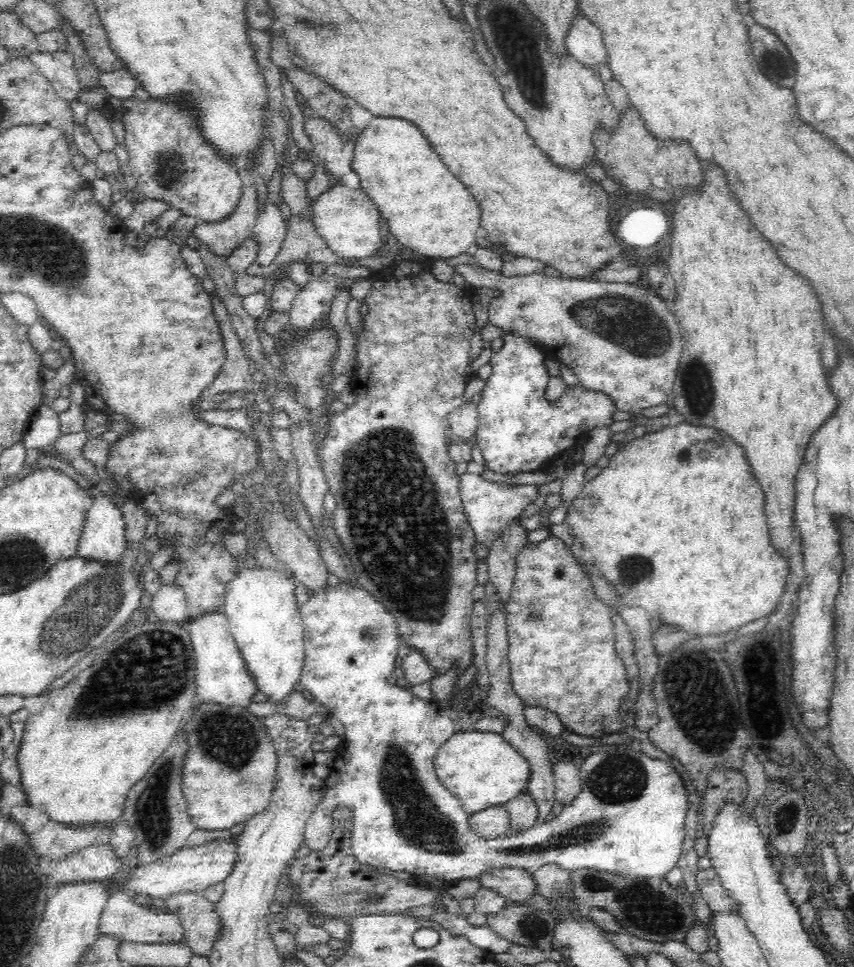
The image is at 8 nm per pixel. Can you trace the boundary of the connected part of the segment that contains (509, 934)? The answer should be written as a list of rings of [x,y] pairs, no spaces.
[[[510,901],[496,912],[487,914],[487,925],[498,936],[509,940],[511,943],[530,945],[545,951],[552,950],[554,918],[550,911],[534,907],[526,901]]]

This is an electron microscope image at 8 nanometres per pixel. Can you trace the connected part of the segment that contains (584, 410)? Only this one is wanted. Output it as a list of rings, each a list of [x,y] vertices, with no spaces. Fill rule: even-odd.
[[[516,331],[504,332],[502,335],[502,348],[498,352],[493,352],[490,356],[490,366],[492,373],[486,379],[486,384],[482,388],[482,399],[477,404],[478,424],[475,432],[476,444],[482,450],[484,467],[494,472],[502,474],[520,474],[520,472],[536,472],[558,454],[568,451],[574,444],[582,442],[582,438],[587,438],[594,428],[604,428],[614,424],[614,412],[617,411],[614,399],[597,392],[587,390],[584,386],[568,386],[564,394],[558,400],[548,400],[546,398],[546,388],[549,374],[544,366],[546,356],[540,351],[540,347],[526,335],[520,335]]]

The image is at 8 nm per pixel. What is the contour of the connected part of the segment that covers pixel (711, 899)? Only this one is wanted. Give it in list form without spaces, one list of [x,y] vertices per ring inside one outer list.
[[[712,868],[700,870],[696,876],[697,889],[701,897],[709,906],[710,911],[721,911],[722,909],[736,909],[728,891],[722,886],[720,878]]]

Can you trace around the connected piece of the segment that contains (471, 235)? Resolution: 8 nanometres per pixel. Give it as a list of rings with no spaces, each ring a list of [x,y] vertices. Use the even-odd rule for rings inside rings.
[[[373,117],[355,138],[350,151],[351,169],[359,175],[360,188],[379,208],[380,216],[389,224],[397,245],[419,253],[422,258],[432,260],[450,259],[477,240],[482,240],[481,210],[478,201],[466,190],[466,186],[448,172],[440,156],[432,150],[424,133],[408,119]]]

